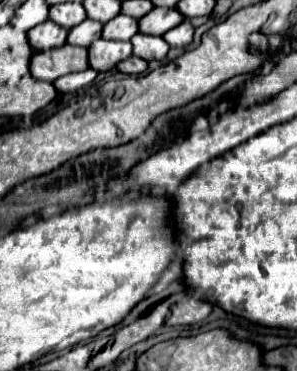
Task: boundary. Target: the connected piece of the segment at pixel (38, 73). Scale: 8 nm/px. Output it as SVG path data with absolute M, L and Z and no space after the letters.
M63 45L53 47L51 51L35 51L31 57L31 75L43 81L55 81L67 73L85 71L87 63L87 49L77 45Z

